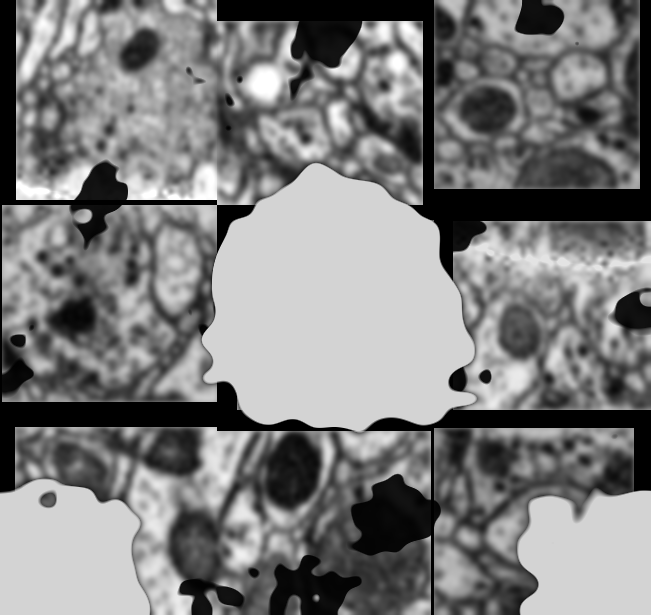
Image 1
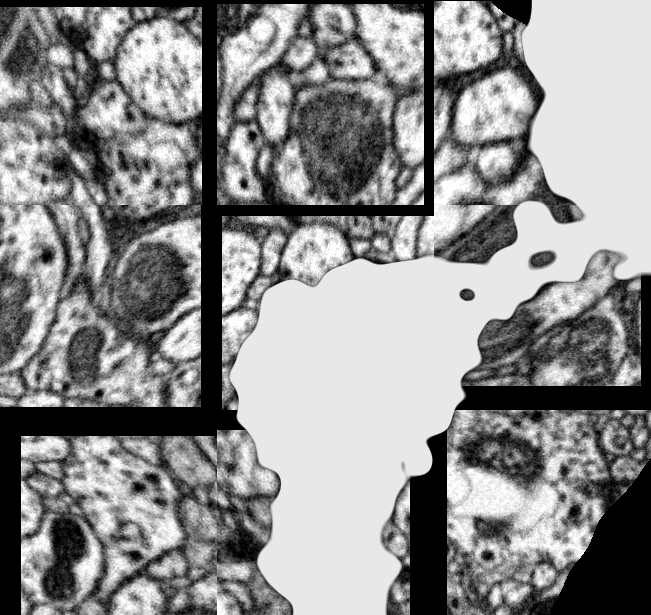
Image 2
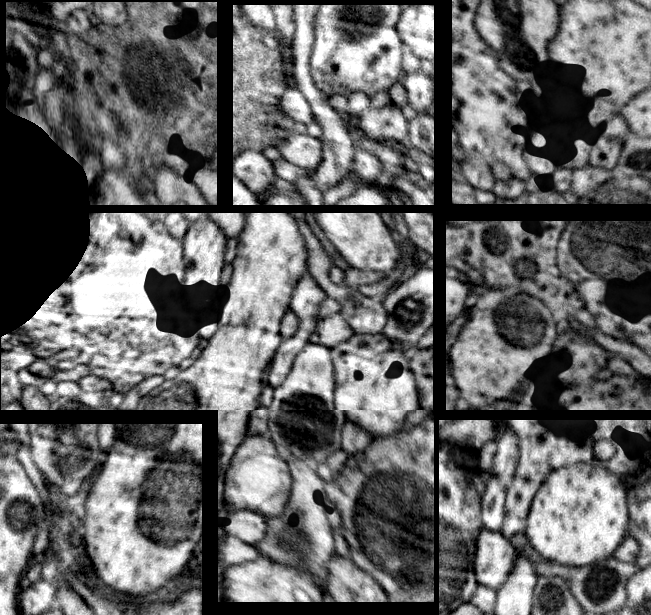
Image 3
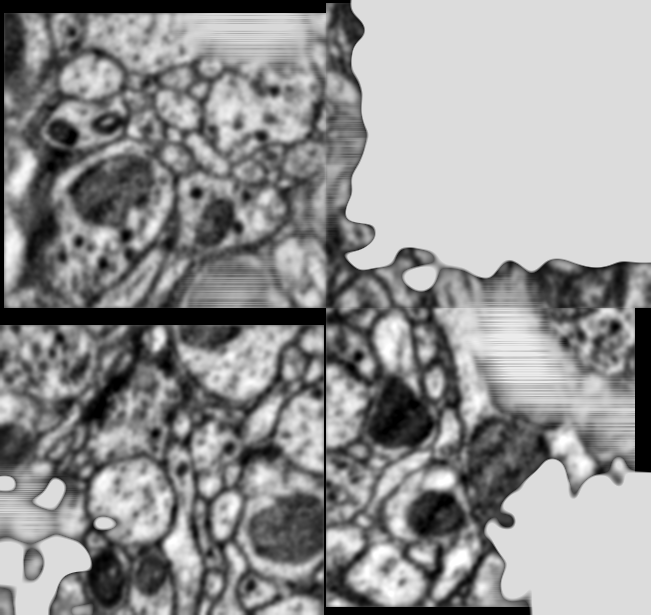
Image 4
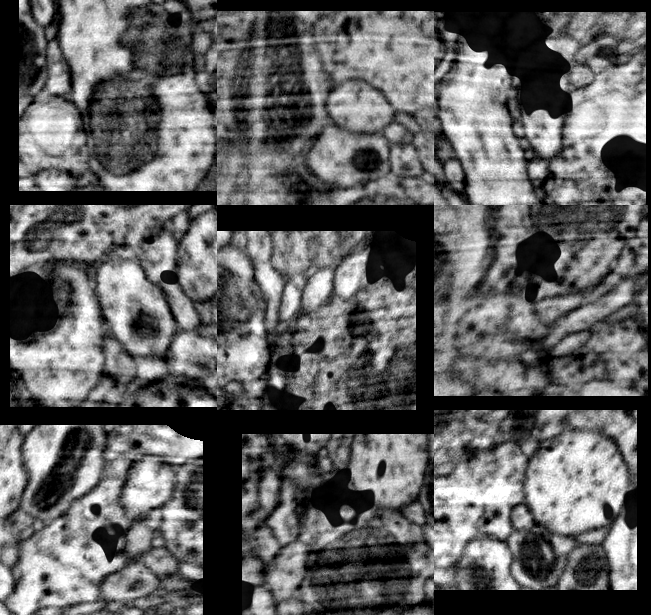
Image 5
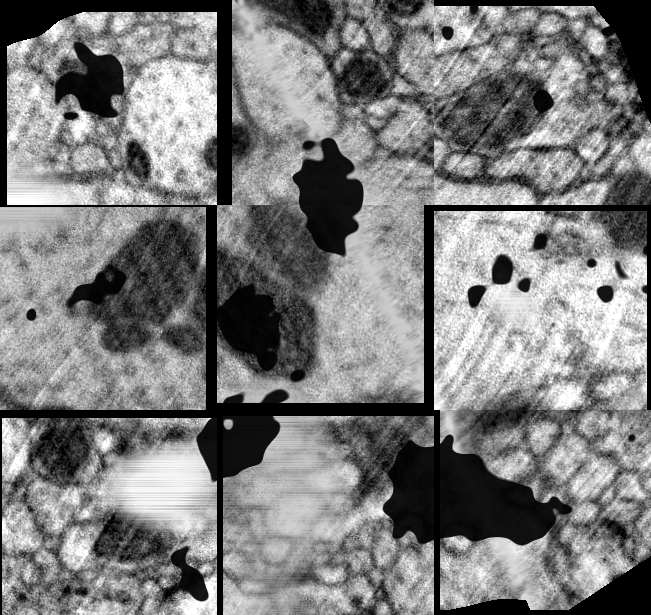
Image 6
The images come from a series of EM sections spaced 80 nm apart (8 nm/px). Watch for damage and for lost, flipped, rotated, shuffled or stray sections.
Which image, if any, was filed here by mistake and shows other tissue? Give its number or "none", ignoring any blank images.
6

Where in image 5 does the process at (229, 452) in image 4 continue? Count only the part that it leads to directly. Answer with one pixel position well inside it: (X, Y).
(284, 524)

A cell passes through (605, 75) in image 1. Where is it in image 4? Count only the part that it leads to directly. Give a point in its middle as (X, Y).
(90, 78)

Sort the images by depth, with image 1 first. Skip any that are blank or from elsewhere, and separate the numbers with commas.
1, 3, 5, 2, 4

